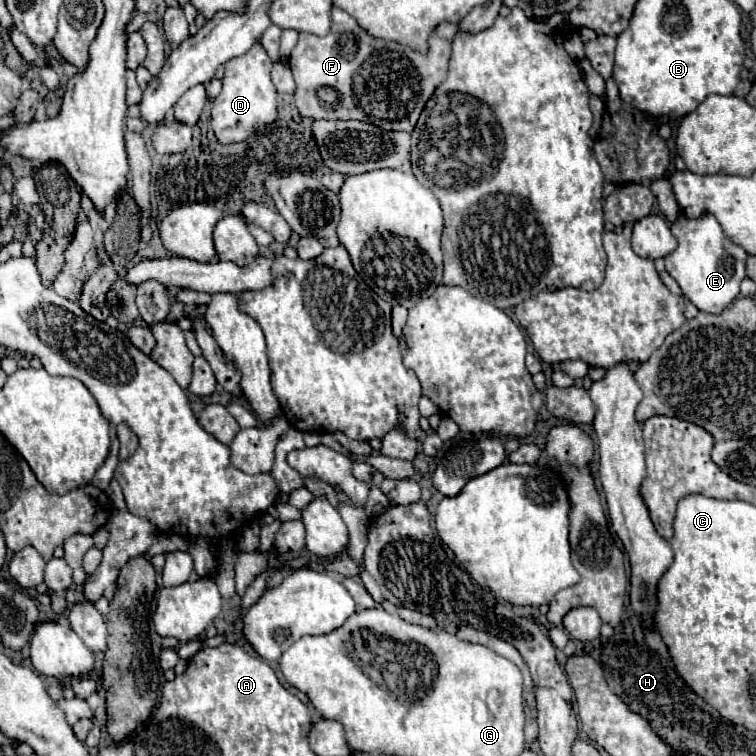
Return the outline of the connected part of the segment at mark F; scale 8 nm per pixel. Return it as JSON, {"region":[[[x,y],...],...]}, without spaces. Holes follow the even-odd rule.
{"region":[[[333,8],[331,18],[333,26],[327,36],[319,38],[299,32],[299,42],[291,52],[289,68],[297,82],[295,104],[299,114],[313,120],[361,120],[385,130],[411,132],[427,100],[447,76],[447,62],[451,56],[451,42],[457,34],[457,24],[437,26],[431,34],[429,54],[419,54],[397,42],[373,38],[341,8]],[[373,54],[375,68],[369,68],[367,74],[355,74]],[[319,88],[333,88],[341,96],[327,96],[327,92],[319,92]]]}

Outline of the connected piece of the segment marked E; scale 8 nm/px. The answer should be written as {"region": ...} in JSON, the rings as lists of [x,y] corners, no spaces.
{"region":[[[681,214],[679,220],[671,224],[671,234],[677,238],[677,248],[665,256],[665,270],[679,284],[683,296],[699,310],[721,314],[741,296],[739,286],[745,278],[747,252],[727,240],[719,222],[711,214],[703,214],[701,218],[687,218]]]}

